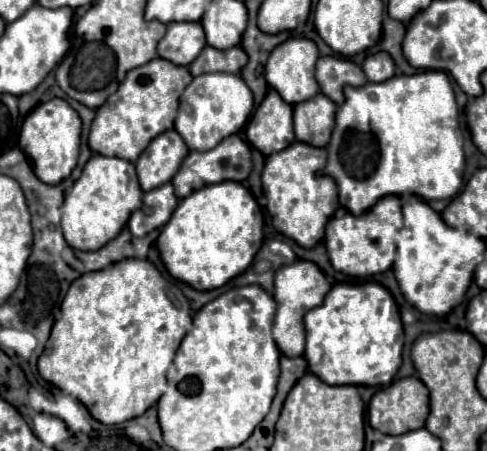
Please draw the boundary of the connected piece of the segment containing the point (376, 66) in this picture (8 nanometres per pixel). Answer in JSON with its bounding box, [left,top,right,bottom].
[362,52,394,82]

